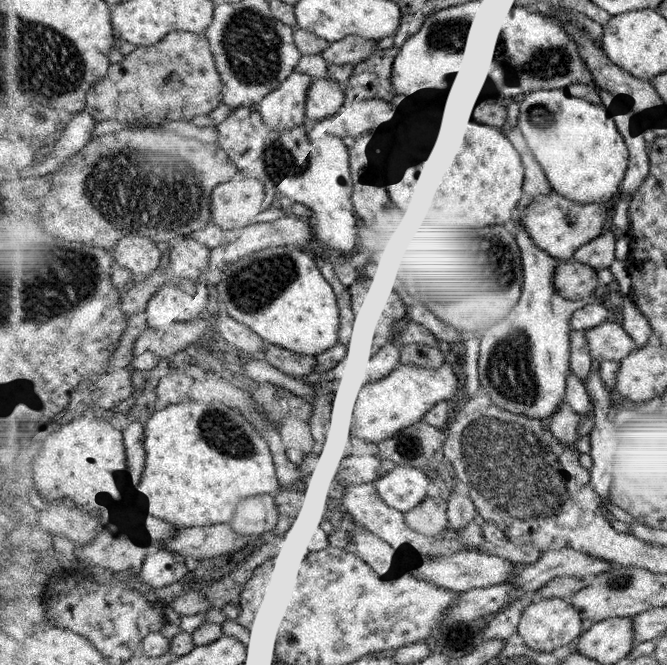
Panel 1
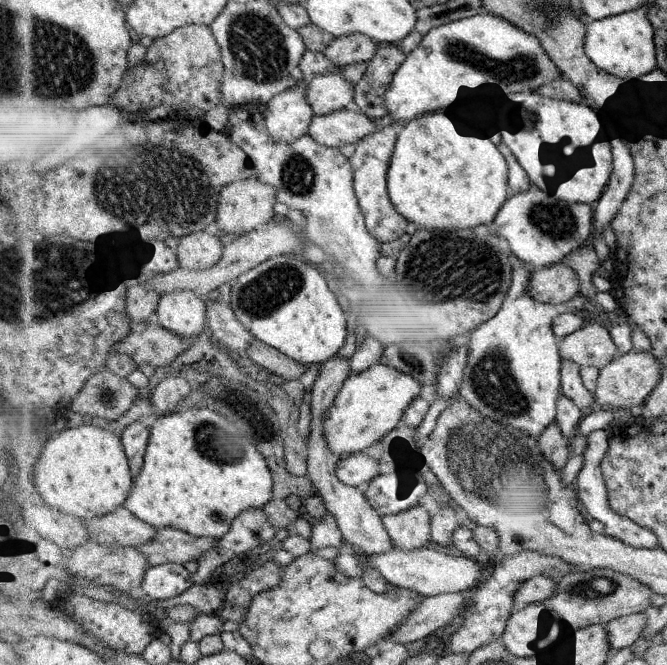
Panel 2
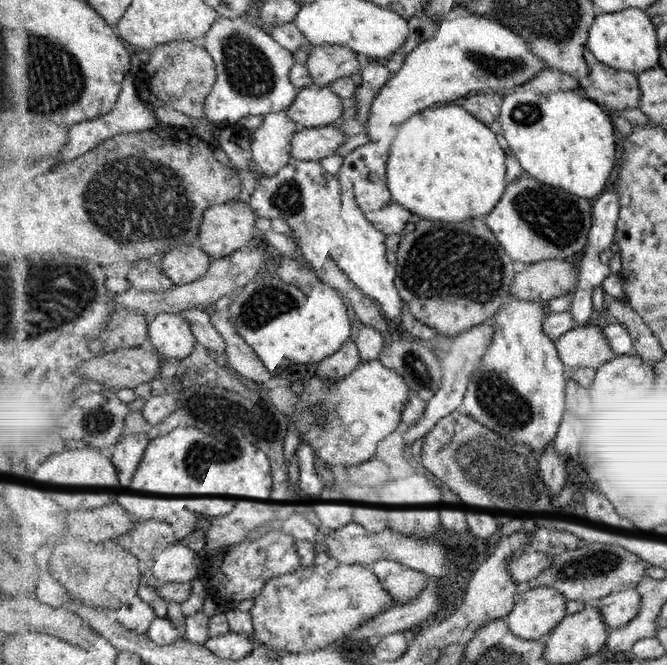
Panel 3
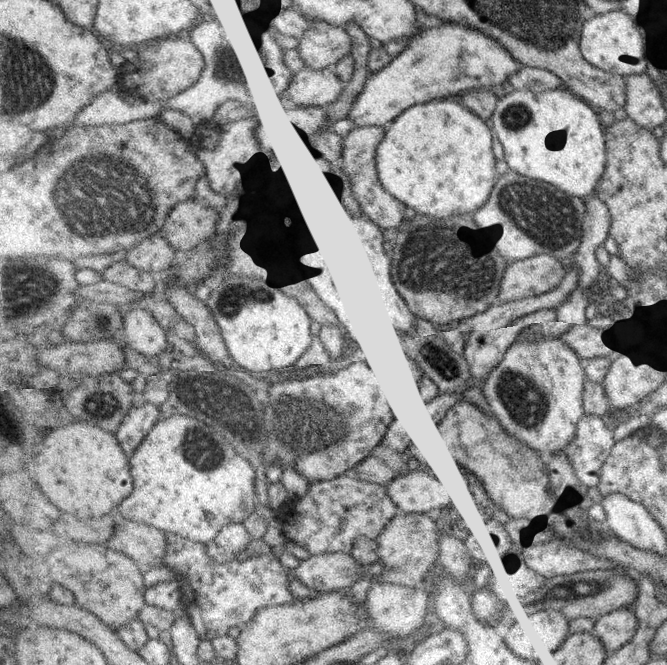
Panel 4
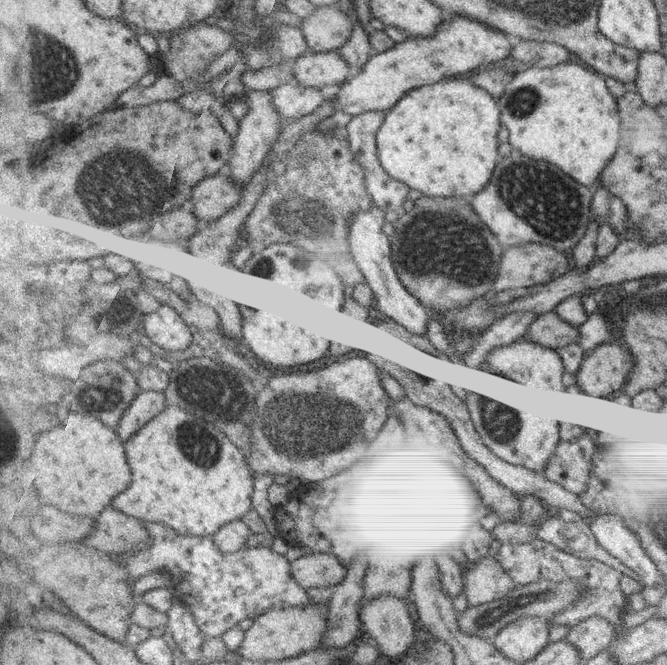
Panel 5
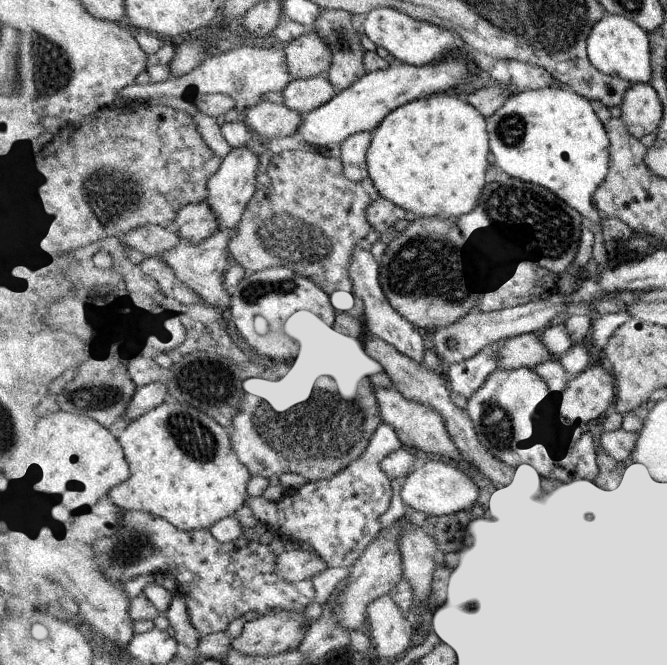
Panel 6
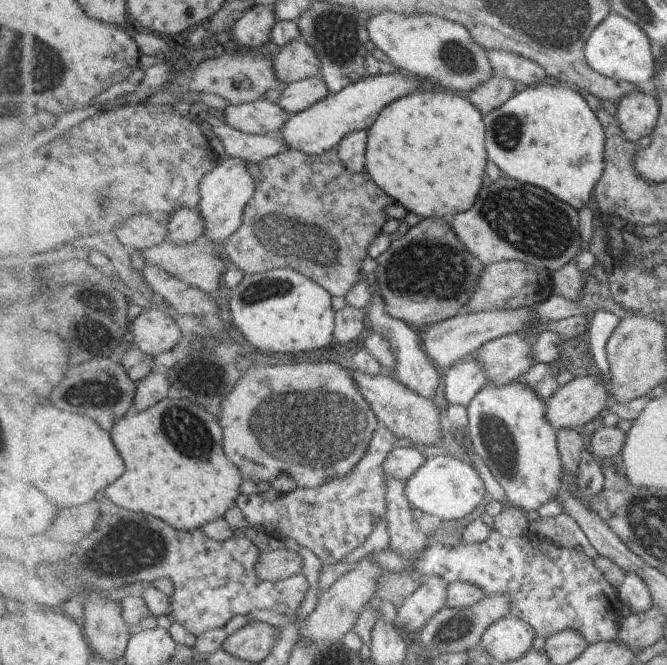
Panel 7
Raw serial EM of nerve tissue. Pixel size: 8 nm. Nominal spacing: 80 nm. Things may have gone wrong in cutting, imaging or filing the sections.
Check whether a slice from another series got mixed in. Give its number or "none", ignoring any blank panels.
none

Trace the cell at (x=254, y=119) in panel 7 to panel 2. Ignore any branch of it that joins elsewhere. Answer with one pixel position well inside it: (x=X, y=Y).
(x=338, y=129)

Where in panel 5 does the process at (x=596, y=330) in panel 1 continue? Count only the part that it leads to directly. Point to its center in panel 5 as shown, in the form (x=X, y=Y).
(x=549, y=331)

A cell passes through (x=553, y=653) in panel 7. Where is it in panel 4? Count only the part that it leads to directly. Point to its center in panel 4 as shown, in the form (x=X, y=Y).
(x=617, y=629)

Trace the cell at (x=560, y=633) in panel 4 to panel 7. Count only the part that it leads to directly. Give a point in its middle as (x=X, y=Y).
(x=509, y=640)

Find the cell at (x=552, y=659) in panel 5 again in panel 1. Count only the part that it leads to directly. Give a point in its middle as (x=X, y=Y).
(x=610, y=642)

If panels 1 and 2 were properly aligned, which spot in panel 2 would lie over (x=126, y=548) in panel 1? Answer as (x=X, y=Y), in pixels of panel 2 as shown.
(x=128, y=557)

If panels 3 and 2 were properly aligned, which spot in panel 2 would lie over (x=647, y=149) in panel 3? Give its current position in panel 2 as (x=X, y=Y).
(x=642, y=153)

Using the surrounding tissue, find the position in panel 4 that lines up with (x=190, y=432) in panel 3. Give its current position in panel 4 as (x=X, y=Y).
(x=194, y=421)

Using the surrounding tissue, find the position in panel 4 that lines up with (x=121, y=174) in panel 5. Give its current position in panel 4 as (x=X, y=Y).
(x=93, y=185)

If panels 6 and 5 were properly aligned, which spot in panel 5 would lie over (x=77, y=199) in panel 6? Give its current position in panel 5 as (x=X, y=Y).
(x=75, y=201)

